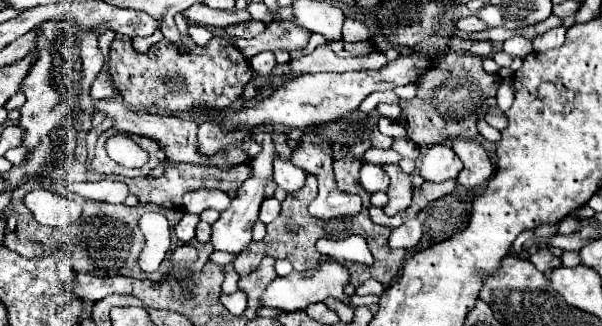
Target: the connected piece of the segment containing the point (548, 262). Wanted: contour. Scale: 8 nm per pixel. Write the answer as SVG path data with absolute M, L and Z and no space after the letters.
M539 248L535 254L529 256L529 260L541 270L541 272L547 272L547 270L553 270L553 268L559 268L561 266L561 260L555 258L549 248Z

